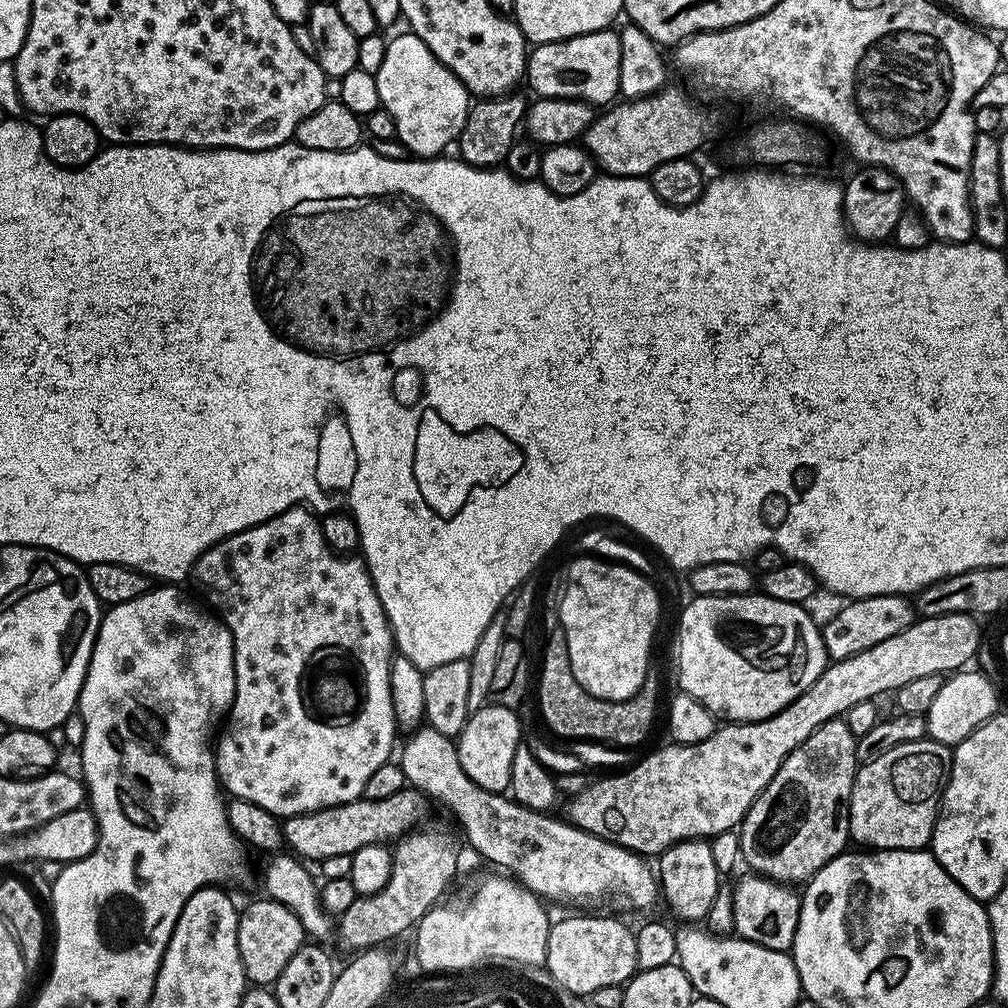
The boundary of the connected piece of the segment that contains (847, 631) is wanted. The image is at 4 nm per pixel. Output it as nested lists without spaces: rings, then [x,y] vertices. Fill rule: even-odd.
[[[907,595],[862,596],[849,599],[845,604],[848,605],[838,609],[822,624],[824,649],[828,651],[829,661],[862,654],[862,650],[870,646],[878,646],[878,642],[886,642],[886,638],[894,638],[894,634],[902,634],[902,630],[915,624],[918,619],[913,601]]]

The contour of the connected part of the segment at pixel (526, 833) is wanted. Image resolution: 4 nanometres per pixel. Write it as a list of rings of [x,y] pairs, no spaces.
[[[421,726],[411,733],[404,744],[398,763],[404,771],[405,781],[418,792],[423,792],[429,801],[437,800],[445,804],[456,815],[458,823],[464,827],[463,839],[484,860],[497,864],[497,869],[511,874],[530,892],[548,900],[565,900],[576,904],[579,900],[613,900],[620,908],[648,908],[658,900],[658,876],[647,859],[638,852],[632,852],[621,844],[612,844],[600,836],[576,828],[567,819],[555,820],[552,814],[537,812],[534,808],[524,808],[507,795],[491,792],[478,786],[462,770],[458,762],[453,737],[438,734],[438,730]]]

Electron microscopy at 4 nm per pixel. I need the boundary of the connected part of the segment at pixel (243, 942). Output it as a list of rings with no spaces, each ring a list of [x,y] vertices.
[[[261,898],[253,904],[243,905],[238,922],[238,954],[242,958],[244,975],[252,986],[275,985],[278,974],[286,967],[286,962],[298,954],[298,950],[306,942],[306,933],[302,922],[289,908],[282,906],[277,900]]]

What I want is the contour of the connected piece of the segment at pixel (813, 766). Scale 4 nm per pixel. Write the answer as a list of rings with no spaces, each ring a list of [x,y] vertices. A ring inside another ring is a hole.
[[[847,719],[818,726],[778,766],[774,778],[758,794],[738,825],[740,854],[758,876],[769,876],[789,886],[811,880],[826,862],[849,847],[848,811],[856,781],[856,742]]]

